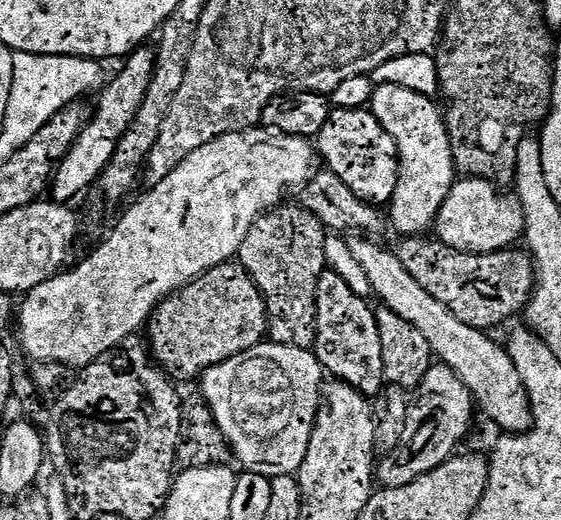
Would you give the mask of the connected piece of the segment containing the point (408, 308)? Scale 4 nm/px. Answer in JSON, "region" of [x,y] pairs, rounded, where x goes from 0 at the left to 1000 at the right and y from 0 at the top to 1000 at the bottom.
{"region":[[[638,458],[645,462],[631,462],[624,469],[624,492],[638,506],[642,521],[652,529],[652,538],[660,544],[660,554],[670,567],[681,575],[679,583],[686,590],[697,592],[706,604],[713,604],[713,612],[720,612],[720,619],[734,619],[734,627],[742,627],[742,635],[749,635],[749,642],[756,642],[756,652],[763,658],[768,679],[786,698],[795,700],[820,727],[820,735],[827,742],[838,746],[838,758],[847,767],[850,783],[895,827],[897,833],[907,837],[929,837],[950,821],[950,800],[947,796],[945,767],[939,762],[939,746],[932,738],[932,729],[920,712],[920,704],[913,696],[913,688],[902,679],[900,667],[893,660],[886,662],[881,654],[872,654],[868,640],[857,631],[843,631],[827,619],[820,619],[820,612],[813,612],[813,604],[806,604],[791,588],[784,588],[784,581],[777,581],[777,573],[770,573],[759,558],[756,558],[742,542],[727,519],[720,519],[720,512],[713,504],[709,492],[688,477],[679,477],[674,465],[660,458]]]}

